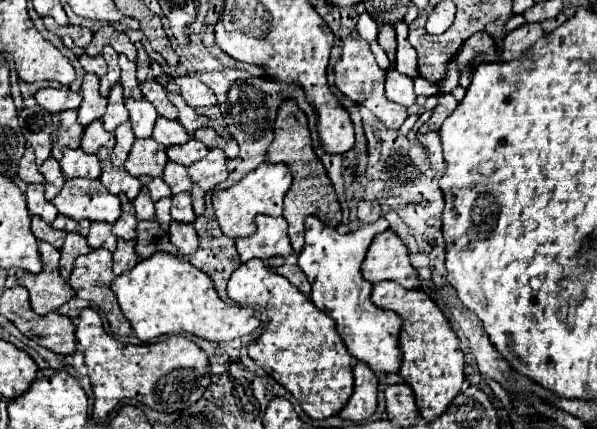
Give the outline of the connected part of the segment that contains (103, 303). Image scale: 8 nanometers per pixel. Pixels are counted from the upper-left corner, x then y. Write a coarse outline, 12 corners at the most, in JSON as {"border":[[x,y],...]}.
{"border":[[107,249],[81,255],[69,277],[77,297],[95,301],[115,335],[133,329],[111,281]]}

